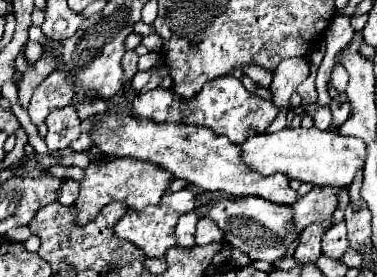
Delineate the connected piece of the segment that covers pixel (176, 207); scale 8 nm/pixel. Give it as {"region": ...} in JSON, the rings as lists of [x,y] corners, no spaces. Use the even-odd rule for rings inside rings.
{"region":[[[167,190],[167,194],[163,194],[159,206],[149,204],[143,210],[129,210],[113,226],[113,232],[115,232],[115,236],[119,236],[123,240],[129,240],[137,248],[141,248],[145,252],[145,256],[161,258],[167,252],[167,248],[171,248],[175,244],[175,224],[177,224],[179,214],[189,212],[193,208],[195,208],[195,192],[189,192],[189,190],[171,192],[171,190]]]}

